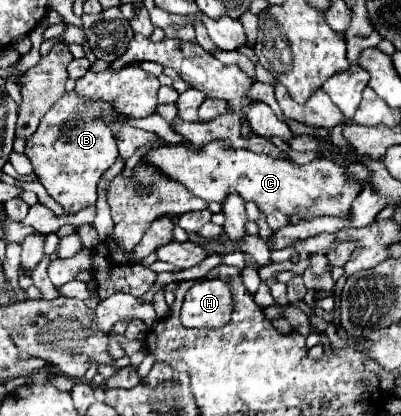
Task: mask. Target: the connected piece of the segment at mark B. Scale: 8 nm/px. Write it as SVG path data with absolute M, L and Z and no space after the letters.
M67 90L41 118L37 132L27 138L25 156L31 160L39 182L51 198L65 208L65 212L77 214L97 202L97 182L117 160L115 134L119 128L127 126L127 122L129 116L115 112L113 104L107 104L105 100L89 100L75 90Z

